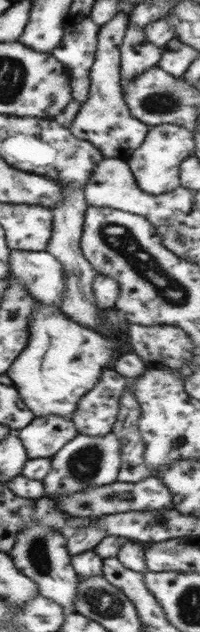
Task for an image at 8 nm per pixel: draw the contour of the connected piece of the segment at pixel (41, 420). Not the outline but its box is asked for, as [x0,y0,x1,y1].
[17,415,78,459]

